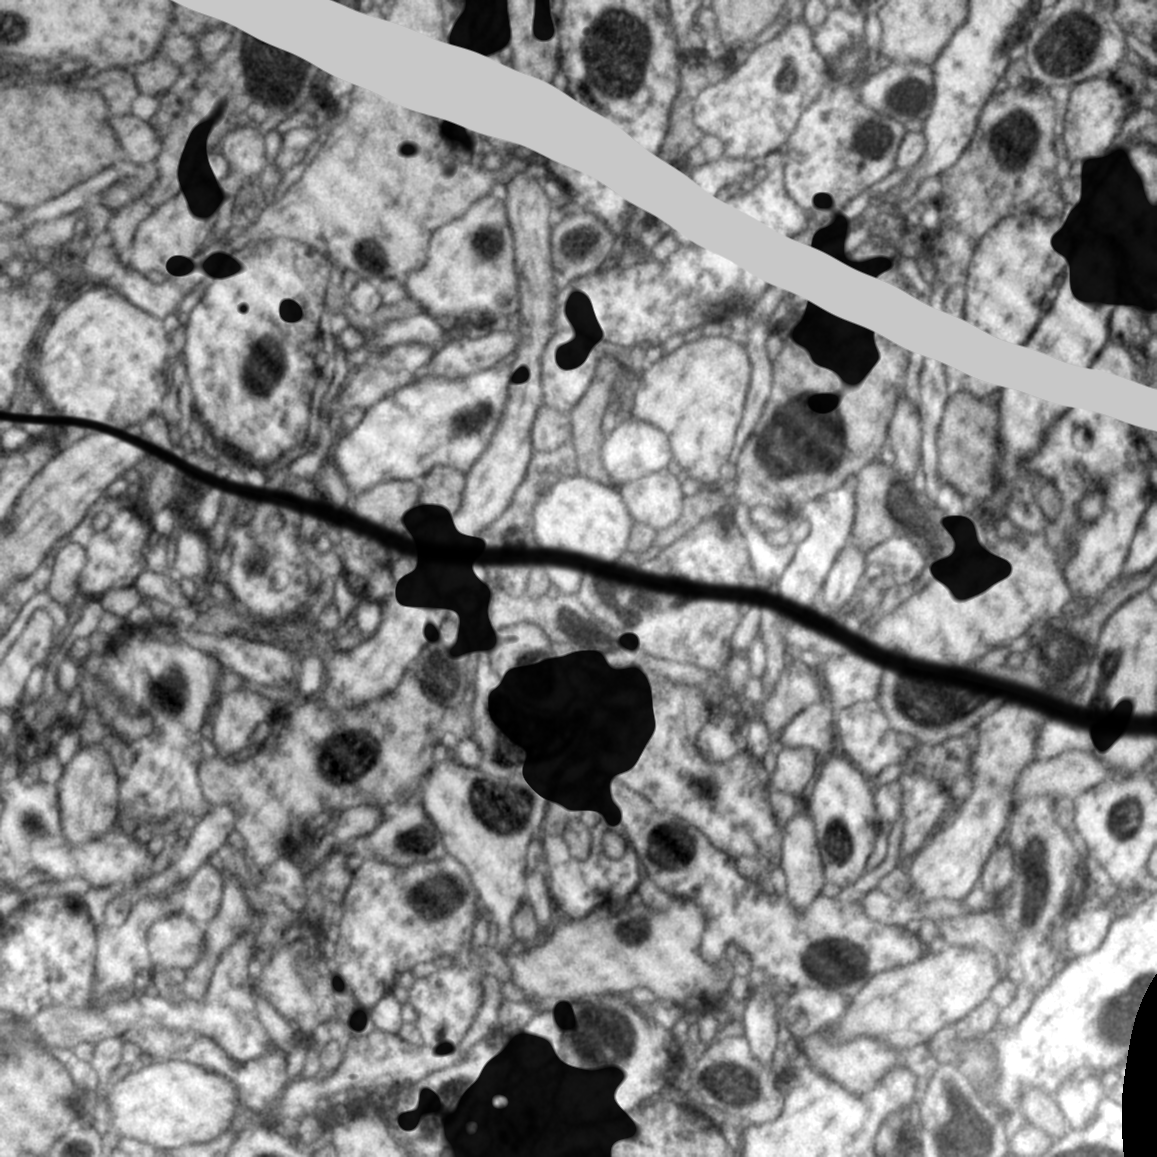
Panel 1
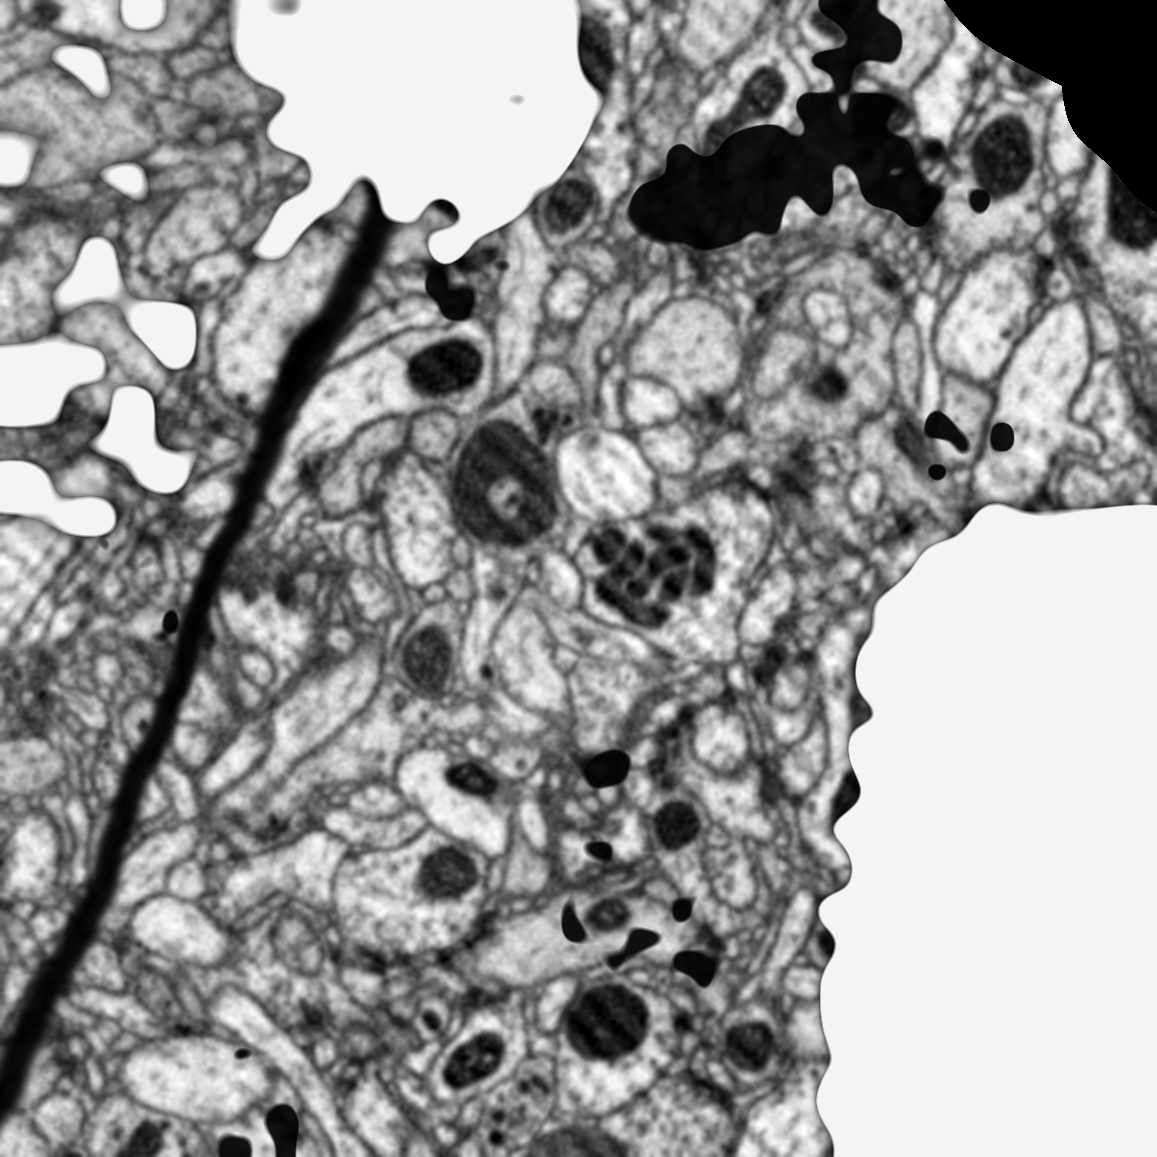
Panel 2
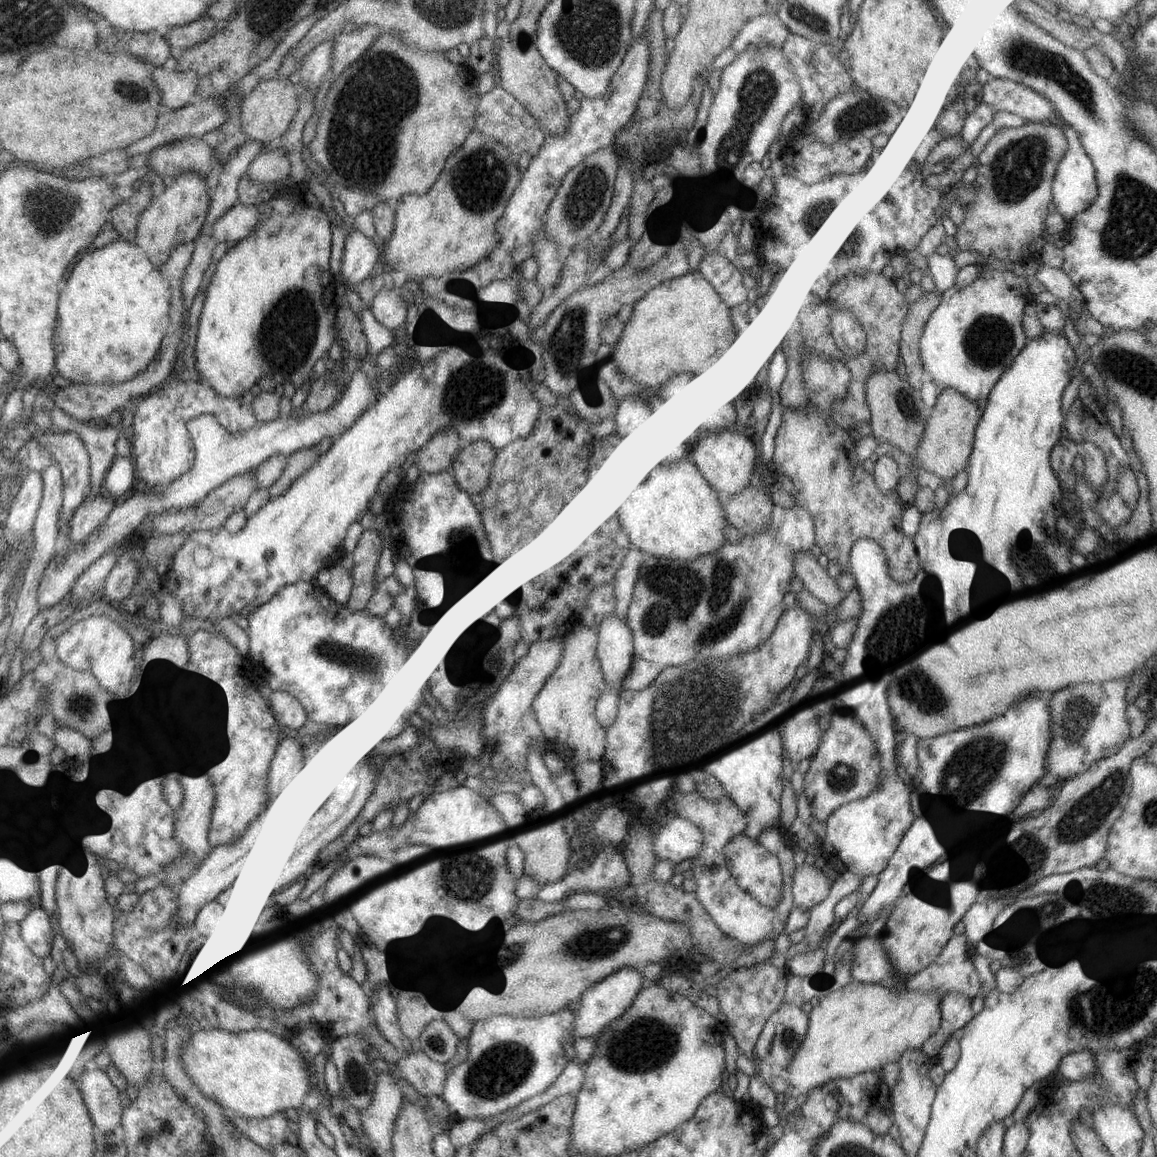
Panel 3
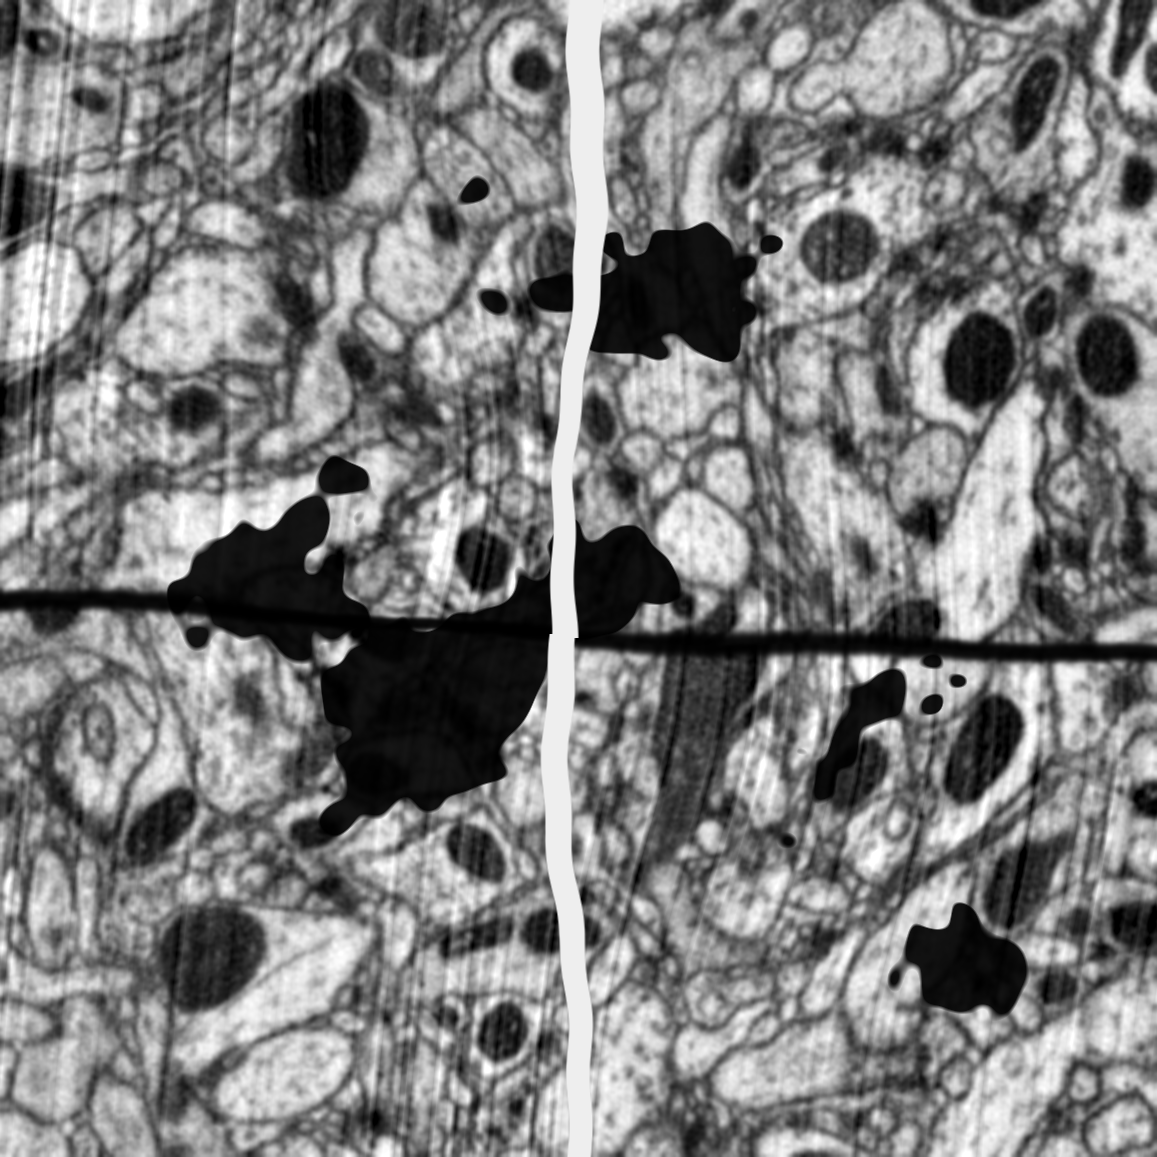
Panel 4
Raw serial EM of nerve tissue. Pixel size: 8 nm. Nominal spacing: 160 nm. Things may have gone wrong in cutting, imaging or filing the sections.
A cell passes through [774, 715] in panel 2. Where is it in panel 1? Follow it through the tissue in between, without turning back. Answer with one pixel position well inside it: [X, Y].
[813, 727]

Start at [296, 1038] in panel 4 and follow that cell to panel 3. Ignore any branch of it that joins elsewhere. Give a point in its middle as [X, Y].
[247, 1075]

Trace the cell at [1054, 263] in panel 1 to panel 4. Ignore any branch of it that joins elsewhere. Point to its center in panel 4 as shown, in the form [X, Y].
[965, 357]

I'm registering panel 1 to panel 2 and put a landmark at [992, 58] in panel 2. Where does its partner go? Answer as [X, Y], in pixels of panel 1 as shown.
[1012, 40]

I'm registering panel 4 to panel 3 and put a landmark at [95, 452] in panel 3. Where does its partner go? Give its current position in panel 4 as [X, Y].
[18, 416]

